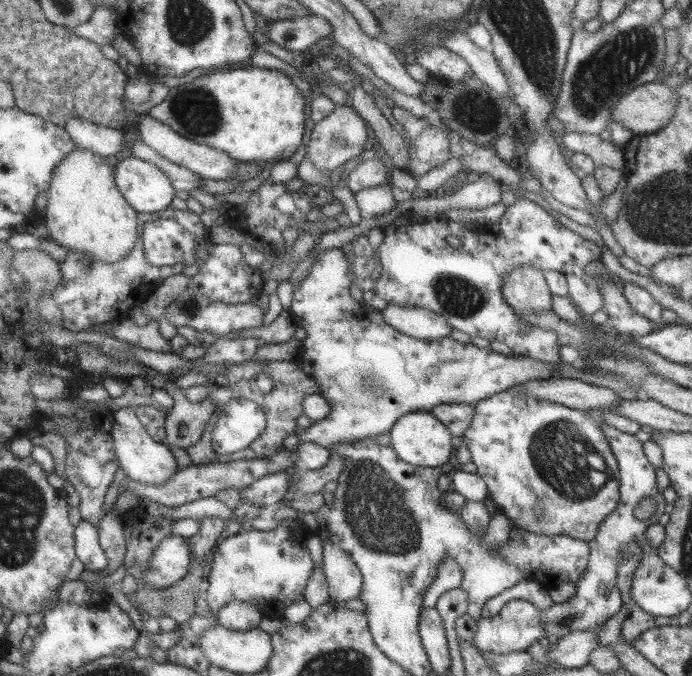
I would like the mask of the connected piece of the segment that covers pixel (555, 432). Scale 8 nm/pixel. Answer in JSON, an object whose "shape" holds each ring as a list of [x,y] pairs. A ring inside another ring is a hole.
{"shape":[[[506,390],[493,394],[484,400],[478,401],[475,407],[476,411],[471,426],[463,434],[463,442],[466,443],[471,452],[471,461],[477,469],[476,473],[485,480],[489,490],[488,493],[496,503],[497,508],[506,514],[507,518],[513,522],[513,525],[523,527],[524,530],[534,534],[566,535],[586,542],[594,540],[598,526],[606,520],[608,514],[616,510],[620,500],[619,464],[606,435],[602,431],[601,422],[596,418],[592,418],[584,410],[570,408],[569,406],[564,406],[564,404],[558,404],[558,402],[550,402],[550,400],[540,400],[540,398],[534,398],[534,396],[526,396],[526,394],[518,392],[518,390]]]}

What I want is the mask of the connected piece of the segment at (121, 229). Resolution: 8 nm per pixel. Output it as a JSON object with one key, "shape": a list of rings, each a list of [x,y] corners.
{"shape":[[[76,147],[52,174],[45,226],[58,245],[115,263],[128,255],[139,237],[138,212],[128,205],[113,179],[114,168],[101,154]]]}

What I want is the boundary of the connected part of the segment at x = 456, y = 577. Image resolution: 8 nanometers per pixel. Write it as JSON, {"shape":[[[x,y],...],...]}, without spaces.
{"shape":[[[443,558],[442,563],[438,565],[438,573],[436,573],[437,582],[433,584],[432,588],[428,590],[424,597],[423,608],[435,609],[438,597],[440,597],[444,591],[452,590],[452,588],[460,587],[462,582],[462,567],[458,565],[454,558]]]}

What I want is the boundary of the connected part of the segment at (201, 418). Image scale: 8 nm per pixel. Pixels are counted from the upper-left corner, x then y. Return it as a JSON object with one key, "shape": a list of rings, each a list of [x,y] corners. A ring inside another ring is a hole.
{"shape":[[[174,380],[166,381],[164,389],[174,399],[174,406],[166,414],[166,437],[174,446],[186,449],[200,440],[214,413],[214,404],[210,398],[201,402],[188,401],[186,391],[178,387]]]}

